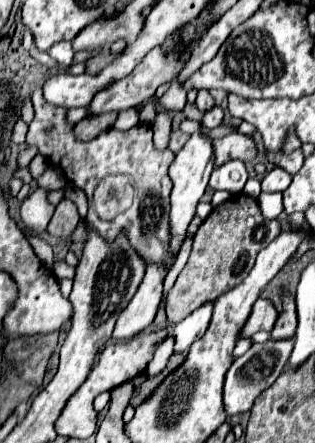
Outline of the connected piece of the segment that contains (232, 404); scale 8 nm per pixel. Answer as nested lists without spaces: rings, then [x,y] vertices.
[[[294,338],[290,340],[268,340],[264,344],[252,346],[244,356],[236,358],[232,366],[226,372],[226,382],[224,382],[224,408],[228,416],[248,412],[254,404],[254,400],[274,384],[274,380],[284,372],[290,350],[294,346]]]

